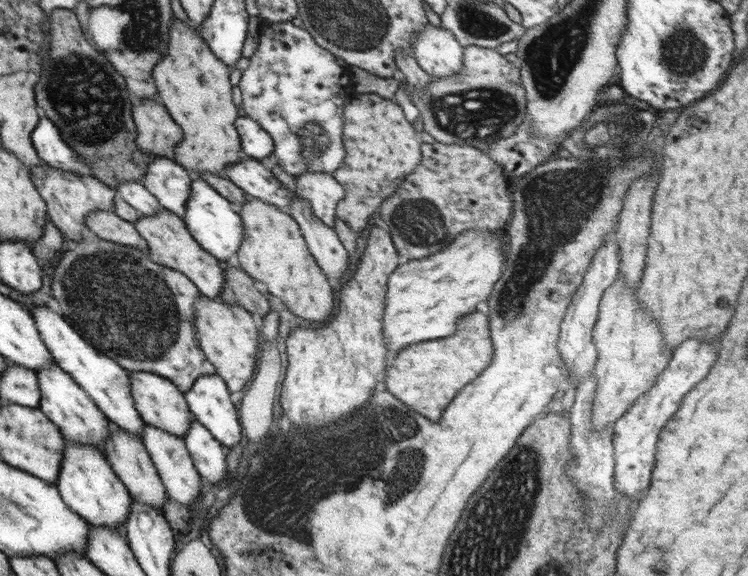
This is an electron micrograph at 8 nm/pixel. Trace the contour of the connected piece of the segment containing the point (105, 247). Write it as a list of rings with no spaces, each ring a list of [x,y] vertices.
[[[86,235],[74,250],[60,256],[52,278],[51,294],[62,308],[62,316],[79,331],[90,346],[115,360],[129,371],[144,371],[171,380],[183,393],[198,377],[216,373],[216,367],[200,349],[195,323],[195,302],[199,290],[184,274],[154,262],[148,254],[108,242],[96,235]]]

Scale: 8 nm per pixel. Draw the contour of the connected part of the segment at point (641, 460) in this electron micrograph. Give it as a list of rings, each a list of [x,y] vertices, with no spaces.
[[[690,338],[684,346],[678,346],[672,354],[670,364],[661,372],[651,389],[646,390],[637,401],[628,408],[627,413],[614,425],[614,487],[616,492],[638,499],[650,484],[655,464],[657,444],[660,433],[667,422],[676,414],[681,400],[686,397],[716,362],[716,342],[704,344]]]

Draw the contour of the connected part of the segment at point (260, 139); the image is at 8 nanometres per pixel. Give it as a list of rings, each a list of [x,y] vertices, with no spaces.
[[[238,117],[235,127],[241,138],[241,149],[248,157],[260,161],[273,153],[275,146],[272,137],[255,120]]]

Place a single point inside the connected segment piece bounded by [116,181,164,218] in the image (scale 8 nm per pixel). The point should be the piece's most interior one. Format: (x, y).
(135, 193)

